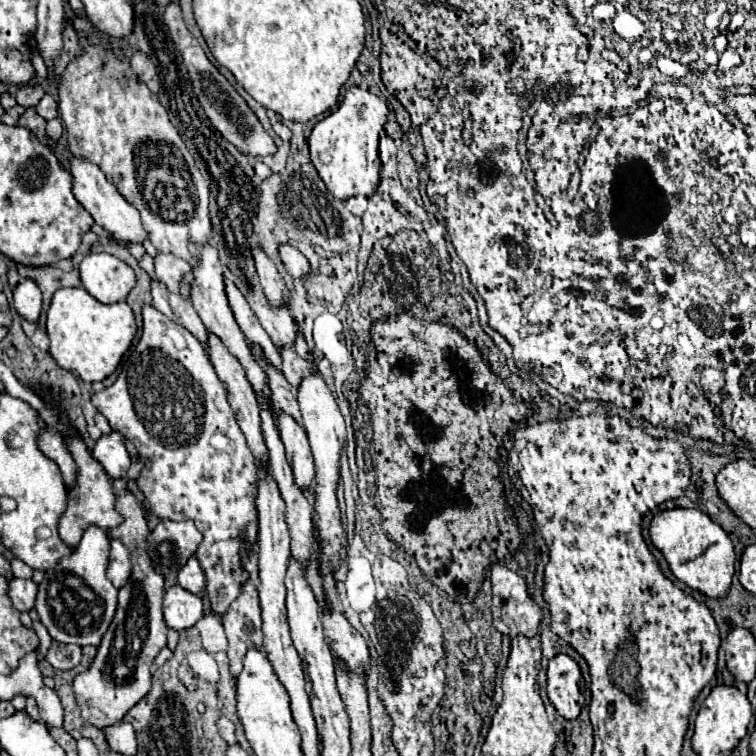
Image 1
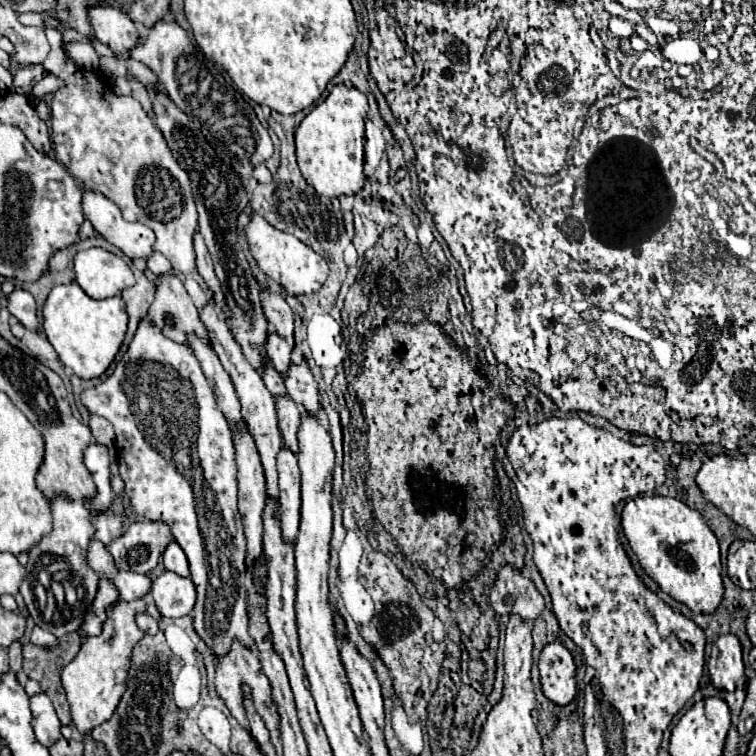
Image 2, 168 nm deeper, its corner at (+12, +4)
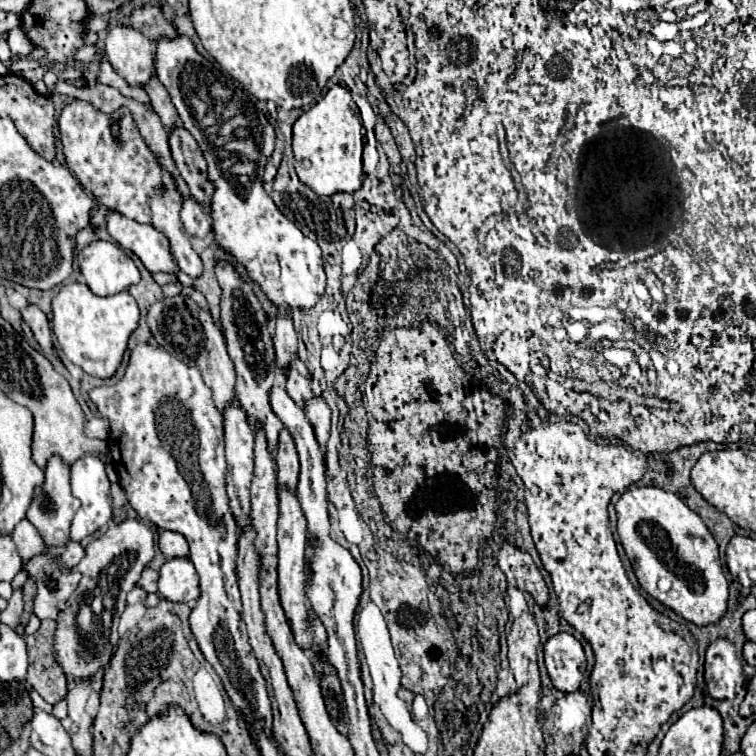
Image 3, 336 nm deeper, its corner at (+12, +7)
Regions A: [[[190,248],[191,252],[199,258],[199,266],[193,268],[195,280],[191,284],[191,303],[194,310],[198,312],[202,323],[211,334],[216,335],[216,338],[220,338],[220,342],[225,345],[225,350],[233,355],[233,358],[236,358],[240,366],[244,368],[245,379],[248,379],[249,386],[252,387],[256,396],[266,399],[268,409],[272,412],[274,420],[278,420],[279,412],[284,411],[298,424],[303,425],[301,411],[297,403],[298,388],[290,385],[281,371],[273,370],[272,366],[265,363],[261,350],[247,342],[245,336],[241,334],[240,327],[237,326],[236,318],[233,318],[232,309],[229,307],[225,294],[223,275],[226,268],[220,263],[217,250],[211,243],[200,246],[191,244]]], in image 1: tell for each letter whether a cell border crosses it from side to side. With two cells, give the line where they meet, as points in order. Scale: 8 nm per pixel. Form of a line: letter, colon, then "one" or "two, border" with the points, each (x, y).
A: two, border (250, 344), (251, 351), (267, 377), (270, 398), (281, 410)

